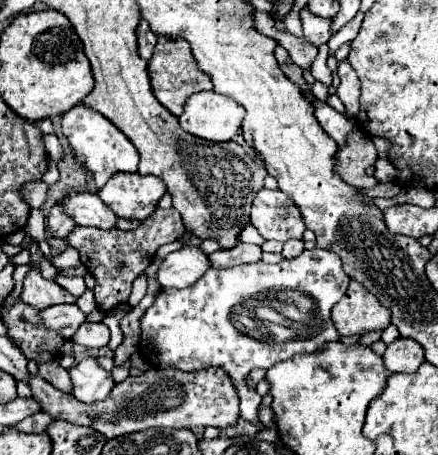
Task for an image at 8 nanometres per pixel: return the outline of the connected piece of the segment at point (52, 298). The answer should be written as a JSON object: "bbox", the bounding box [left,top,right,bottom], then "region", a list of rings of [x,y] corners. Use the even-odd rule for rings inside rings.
{"bbox":[20,263,76,309],"region":[[[30,263],[30,271],[24,277],[24,287],[20,299],[32,305],[34,309],[46,309],[60,303],[76,303],[76,297],[70,295],[64,287],[54,281],[48,281],[40,275],[40,271]]]}

